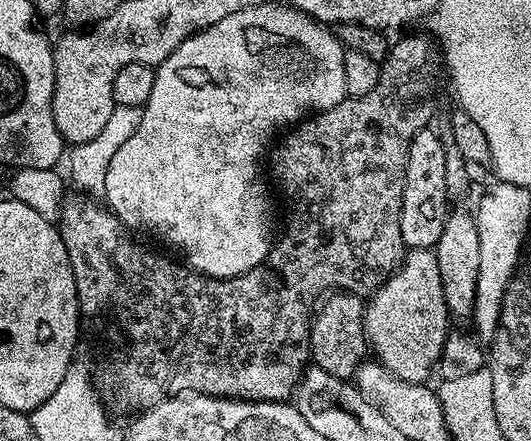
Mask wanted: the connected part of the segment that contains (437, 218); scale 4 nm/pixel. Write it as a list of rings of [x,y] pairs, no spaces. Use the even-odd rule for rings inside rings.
[[[426,128],[418,132],[415,140],[411,140],[411,148],[407,152],[405,165],[405,179],[403,180],[403,208],[399,216],[399,232],[403,232],[403,240],[409,250],[433,250],[437,245],[439,236],[443,236],[445,216],[451,209],[451,195],[447,192],[447,156],[445,155],[445,142],[443,138]]]

